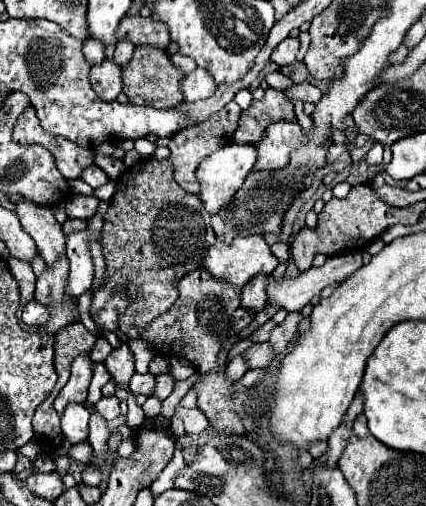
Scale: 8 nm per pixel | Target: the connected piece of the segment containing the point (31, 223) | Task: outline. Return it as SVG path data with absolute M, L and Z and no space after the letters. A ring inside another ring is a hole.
M17 203L17 215L21 219L23 231L33 237L37 243L41 259L51 265L57 261L57 257L65 255L65 233L61 231L61 225L53 217L53 211L35 203Z

